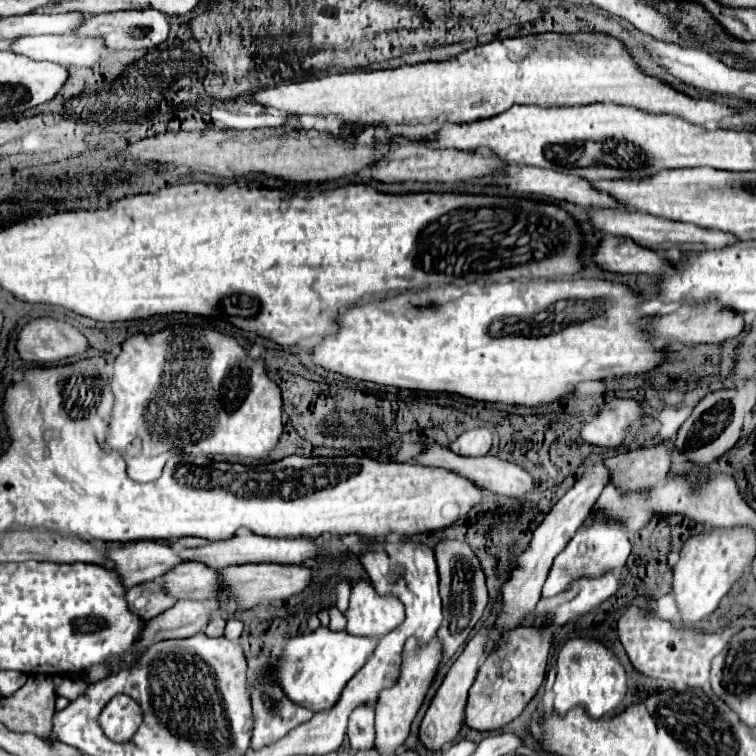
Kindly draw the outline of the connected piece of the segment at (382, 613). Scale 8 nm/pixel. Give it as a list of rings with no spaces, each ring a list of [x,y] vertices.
[[[360,580],[352,588],[350,608],[346,612],[346,632],[352,636],[382,638],[404,622],[404,606],[398,598],[382,598],[372,584]]]

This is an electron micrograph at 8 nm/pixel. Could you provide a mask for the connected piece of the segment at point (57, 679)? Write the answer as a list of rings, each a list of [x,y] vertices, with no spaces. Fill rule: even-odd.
[[[54,676],[54,684],[56,684],[56,694],[68,698],[70,702],[82,696],[84,690],[90,686],[84,678],[78,676]]]

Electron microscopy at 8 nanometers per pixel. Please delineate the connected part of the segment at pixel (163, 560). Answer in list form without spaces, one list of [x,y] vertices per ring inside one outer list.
[[[130,542],[116,550],[106,550],[124,586],[156,580],[186,562],[174,548],[160,542]]]

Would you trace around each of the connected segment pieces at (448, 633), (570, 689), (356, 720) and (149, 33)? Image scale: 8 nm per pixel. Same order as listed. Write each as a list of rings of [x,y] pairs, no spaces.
[[[444,540],[436,546],[434,552],[438,562],[440,596],[442,596],[442,610],[444,610],[444,622],[442,622],[442,628],[438,630],[438,640],[442,644],[442,660],[438,666],[440,670],[456,654],[460,644],[470,638],[470,632],[482,620],[484,608],[488,604],[488,592],[486,592],[486,580],[484,580],[480,562],[468,544],[462,544],[456,540],[452,542]]]
[[[586,638],[568,640],[558,652],[556,670],[558,674],[554,682],[554,710],[558,712],[558,716],[568,714],[576,706],[584,708],[590,718],[612,716],[620,708],[620,702],[628,692],[622,664],[608,648],[594,640]]]
[[[360,706],[358,710],[354,710],[354,714],[350,716],[348,738],[354,750],[374,748],[376,734],[374,734],[374,708],[372,706]]]
[[[120,10],[110,14],[98,14],[98,16],[86,16],[86,22],[76,30],[78,36],[90,36],[90,38],[104,38],[106,46],[122,50],[140,50],[140,48],[154,48],[162,44],[168,38],[170,22],[166,16],[158,10]]]

